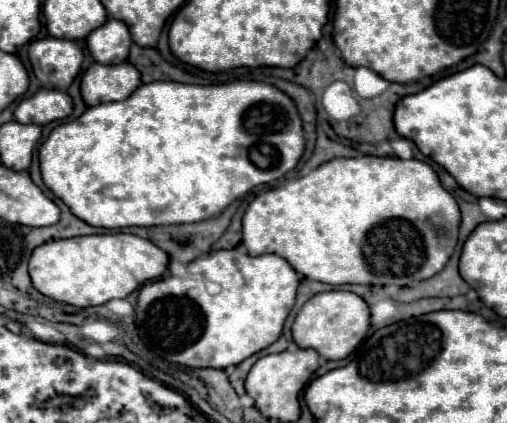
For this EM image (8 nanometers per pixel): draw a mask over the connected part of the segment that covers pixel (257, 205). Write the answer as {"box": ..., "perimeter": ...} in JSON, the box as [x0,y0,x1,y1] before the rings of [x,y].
{"box":[244,157,460,285],"perimeter":[[[356,157],[332,159],[308,175],[282,187],[260,193],[246,209],[244,247],[250,255],[276,253],[284,257],[298,275],[328,285],[412,285],[434,277],[450,259],[460,227],[456,199],[440,185],[436,171],[418,159]]]}

